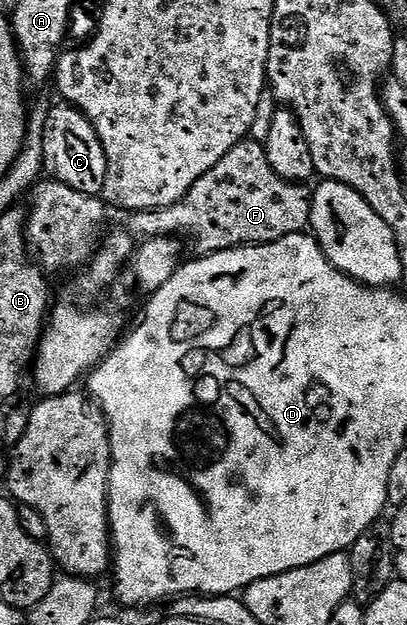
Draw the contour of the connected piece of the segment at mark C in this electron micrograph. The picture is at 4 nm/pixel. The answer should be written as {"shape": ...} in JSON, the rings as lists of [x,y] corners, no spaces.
{"shape":[[[53,104],[44,128],[44,167],[49,178],[61,181],[66,187],[74,187],[74,191],[93,195],[104,192],[108,170],[104,148],[88,116],[73,105]]]}

